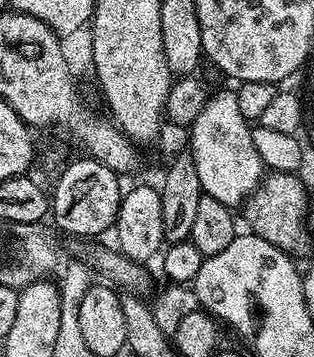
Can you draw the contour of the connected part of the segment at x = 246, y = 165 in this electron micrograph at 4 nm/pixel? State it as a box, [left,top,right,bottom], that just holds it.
[190,89,266,208]

